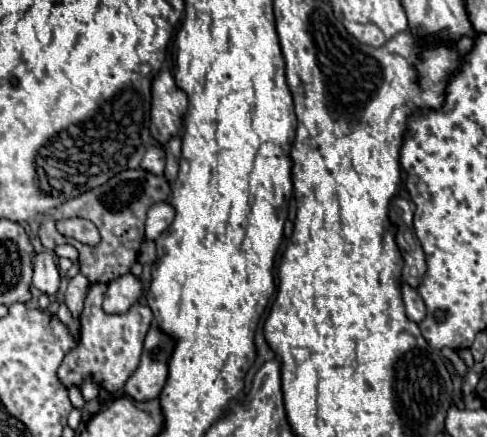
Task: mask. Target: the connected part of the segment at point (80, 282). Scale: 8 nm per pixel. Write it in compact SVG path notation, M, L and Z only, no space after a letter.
M78 273L76 277L70 279L68 283L68 289L66 289L66 305L70 307L72 315L74 317L80 317L82 313L82 305L84 305L84 299L86 299L86 293L88 293L88 279Z

